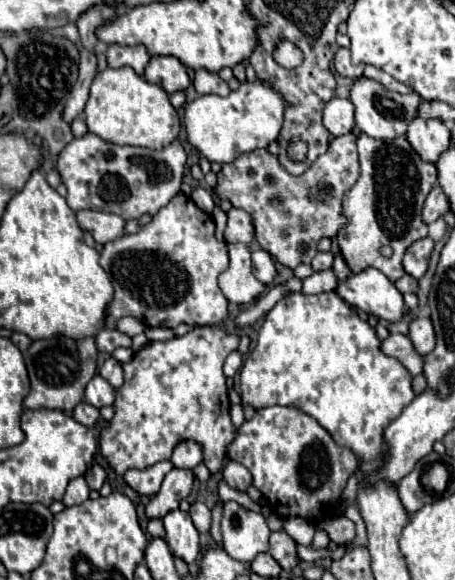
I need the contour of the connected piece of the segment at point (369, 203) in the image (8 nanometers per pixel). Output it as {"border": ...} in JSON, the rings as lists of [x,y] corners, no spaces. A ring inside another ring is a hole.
{"border":[[[360,134],[358,154],[360,178],[344,196],[344,214],[350,222],[340,234],[340,250],[354,274],[372,266],[396,282],[406,274],[402,266],[406,248],[428,234],[420,212],[426,196],[438,182],[438,172],[434,164],[426,164],[418,158],[418,154],[414,154],[410,142],[404,136],[386,142]],[[382,244],[390,244],[394,248],[392,258],[384,258],[380,254]]]}

